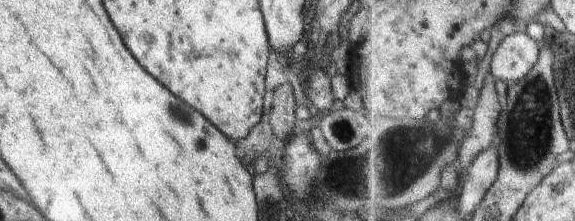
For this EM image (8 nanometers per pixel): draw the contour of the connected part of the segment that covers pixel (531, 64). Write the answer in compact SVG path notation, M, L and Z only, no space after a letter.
M528 31L511 34L496 49L490 64L491 72L497 80L512 85L523 80L536 68L541 52L541 44Z

